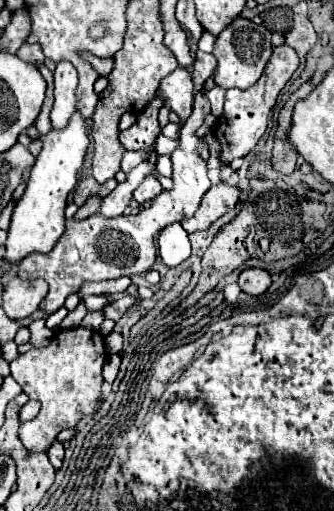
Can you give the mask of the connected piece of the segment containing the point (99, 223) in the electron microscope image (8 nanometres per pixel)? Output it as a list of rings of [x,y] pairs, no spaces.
[[[203,89],[197,91],[195,103],[193,103],[193,113],[185,121],[181,129],[181,151],[173,151],[171,161],[173,161],[173,189],[163,191],[159,197],[153,199],[153,205],[139,215],[121,215],[121,217],[103,217],[99,213],[77,221],[77,219],[67,219],[65,223],[65,233],[61,239],[55,243],[53,251],[49,255],[29,255],[29,259],[23,259],[17,267],[17,277],[19,279],[45,279],[49,285],[47,297],[41,301],[39,309],[45,313],[55,313],[59,307],[63,307],[67,295],[79,293],[79,287],[85,281],[105,281],[105,279],[119,279],[123,275],[137,275],[145,273],[153,267],[157,259],[157,247],[155,239],[157,235],[171,223],[179,223],[183,219],[193,217],[197,211],[201,197],[207,193],[211,187],[211,181],[207,177],[205,161],[197,155],[197,143],[201,141],[195,135],[195,129],[203,125],[205,115],[209,115],[209,99]]]

